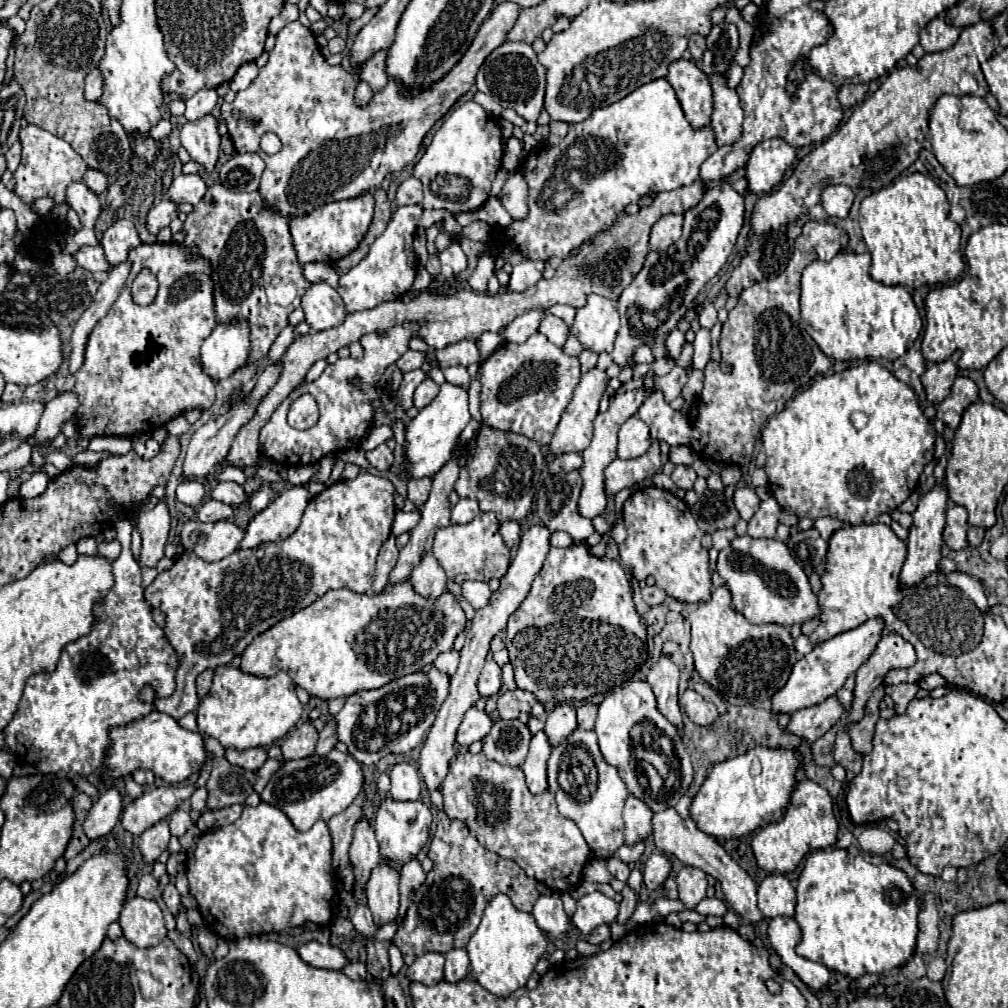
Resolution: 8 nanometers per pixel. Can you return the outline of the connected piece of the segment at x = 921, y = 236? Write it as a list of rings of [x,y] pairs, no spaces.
[[[920,172],[904,176],[896,184],[864,198],[860,204],[860,228],[862,238],[872,254],[870,276],[886,286],[906,286],[912,290],[956,280],[964,272],[960,252],[960,226],[948,218],[948,212],[950,204],[946,200],[944,190],[932,178]]]

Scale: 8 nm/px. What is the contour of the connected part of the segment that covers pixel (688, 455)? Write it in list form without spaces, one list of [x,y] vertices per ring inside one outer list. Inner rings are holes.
[[[686,445],[671,447],[670,449],[669,459],[675,465],[683,464],[691,466],[693,462],[696,460],[696,458],[697,458],[696,453]]]

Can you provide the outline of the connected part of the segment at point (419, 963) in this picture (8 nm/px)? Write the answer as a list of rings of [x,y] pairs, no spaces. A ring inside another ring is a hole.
[[[426,952],[420,958],[416,958],[410,966],[406,976],[412,982],[434,986],[444,980],[444,954],[440,952]]]

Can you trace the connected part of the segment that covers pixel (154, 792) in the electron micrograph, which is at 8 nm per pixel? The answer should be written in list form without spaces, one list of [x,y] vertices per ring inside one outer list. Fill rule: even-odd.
[[[194,786],[150,788],[140,798],[124,806],[120,824],[134,836],[140,836],[144,830],[154,826],[158,820],[168,818],[174,810],[178,810],[180,802],[190,798],[194,790],[196,790]]]

